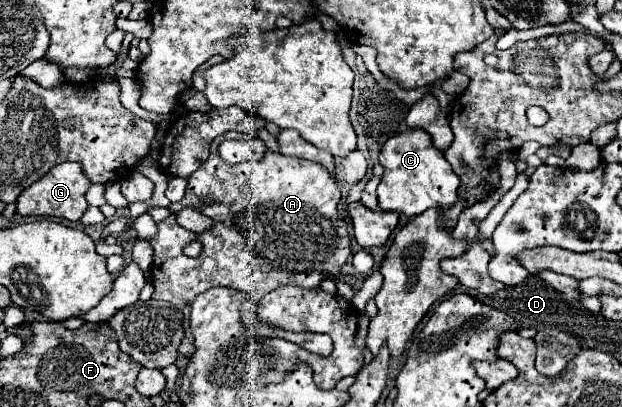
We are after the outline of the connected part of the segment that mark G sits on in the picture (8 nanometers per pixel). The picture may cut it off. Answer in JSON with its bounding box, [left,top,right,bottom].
[16,163,92,221]

